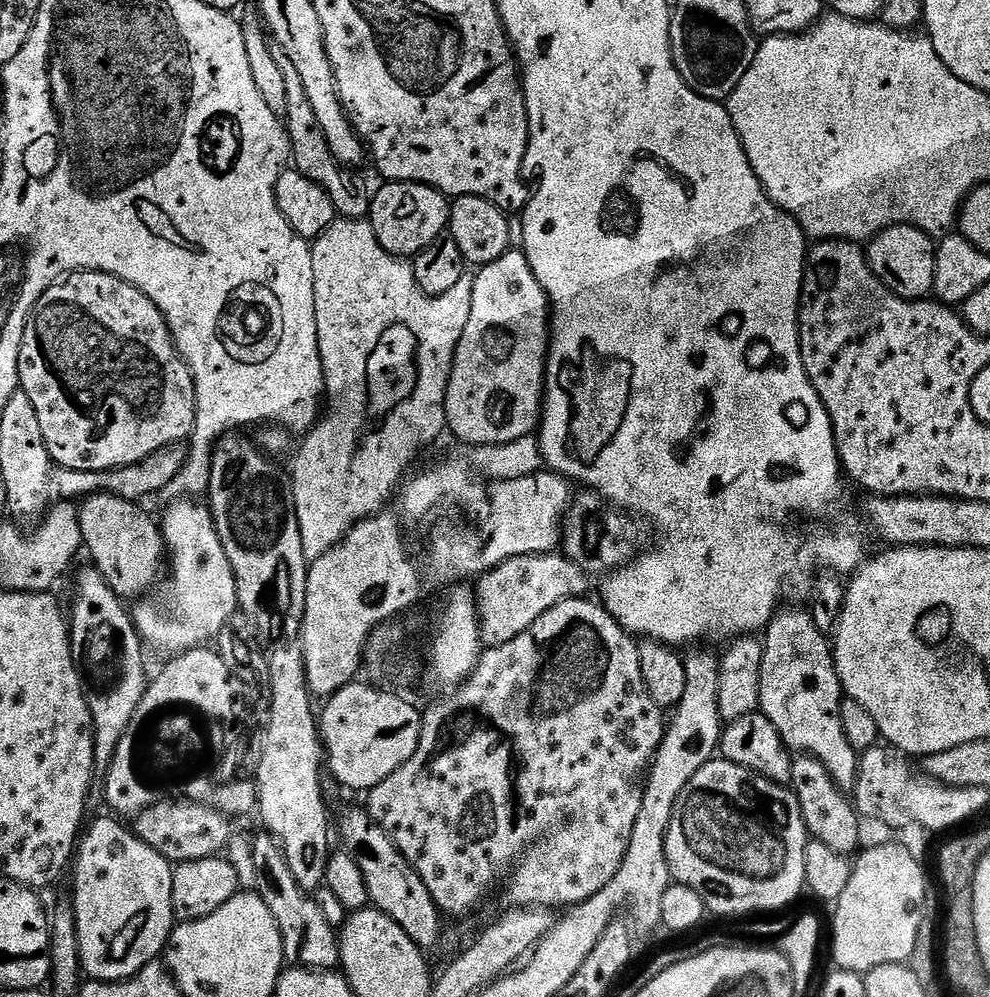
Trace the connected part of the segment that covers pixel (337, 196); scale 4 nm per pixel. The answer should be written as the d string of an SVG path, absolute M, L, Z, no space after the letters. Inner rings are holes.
M274 51L274 62L278 62L283 77L286 78L286 106L288 113L283 116L284 126L288 133L290 160L300 173L310 182L322 186L326 194L330 194L330 202L334 202L337 217L345 220L362 220L370 212L370 192L356 176L351 176L349 169L339 164L330 154L330 146L326 142L326 134L322 134L322 126L318 126L318 117L310 106L310 98L306 98L306 89L302 86L302 78L298 78L298 70L294 70L294 62L286 58L286 54Z

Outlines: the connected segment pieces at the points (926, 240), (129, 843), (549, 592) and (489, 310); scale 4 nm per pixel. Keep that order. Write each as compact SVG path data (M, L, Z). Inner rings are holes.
M894 224L890 228L884 228L872 237L866 255L872 273L895 296L901 296L903 300L922 300L933 295L936 244L933 237L927 236L922 230L909 224Z
M96 820L87 825L74 853L76 868L76 933L80 947L80 963L93 980L129 980L136 976L156 956L168 947L168 937L174 927L172 911L173 865L158 850L146 846L131 827L123 828L116 820Z
M551 552L543 556L522 555L508 559L498 567L485 573L478 581L478 590L474 592L477 613L480 621L480 638L485 647L500 647L513 641L522 631L529 628L548 609L558 602L583 597L588 588L587 575L572 560L562 554Z
M509 250L504 252L502 254L502 258L498 258L494 262L483 265L483 267L481 267L479 271L475 273L475 277L476 281L474 282L474 298L470 302L470 322L466 322L466 330L462 334L462 338L456 347L456 357L452 363L452 373L448 379L448 389L446 390L446 398L444 399L444 413L448 419L446 428L449 433L453 432L453 434L456 435L462 443L472 444L471 446L479 446L481 444L505 444L506 442L514 442L514 438L526 438L527 436L533 435L533 433L535 433L538 428L540 410L544 403L544 362L548 355L548 337L550 335L550 305L547 296L545 296L544 291L542 290L542 286L538 282L538 278L534 276L534 270L530 270L530 262L524 256L523 251L516 250L515 252L515 250Z

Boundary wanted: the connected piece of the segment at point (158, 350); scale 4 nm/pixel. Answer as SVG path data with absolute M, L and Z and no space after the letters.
M75 271L40 295L38 302L29 312L28 321L24 327L24 337L18 354L18 374L20 375L19 391L24 392L26 398L30 398L30 403L38 413L38 426L42 426L42 438L46 442L48 456L52 459L53 465L61 468L105 472L130 466L134 462L142 462L142 458L148 458L158 450L169 448L171 444L184 444L197 426L194 422L196 413L194 378L186 362L178 354L166 318L158 310L158 306L154 306L154 302L150 302L150 298L142 294L141 288L130 286L130 282L122 282L122 278L105 272Z

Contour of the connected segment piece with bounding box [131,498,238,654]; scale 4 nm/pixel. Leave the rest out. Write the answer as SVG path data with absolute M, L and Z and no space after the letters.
M188 498L177 502L167 509L162 519L162 531L167 551L170 553L172 577L168 580L168 592L160 596L160 608L156 604L140 604L131 609L136 630L145 645L153 644L168 654L179 654L190 648L199 648L215 641L216 635L226 626L226 622L238 611L236 599L236 579L230 566L230 558L226 558L226 550L222 550L222 540L218 538L218 530L212 521L212 512L207 503Z

